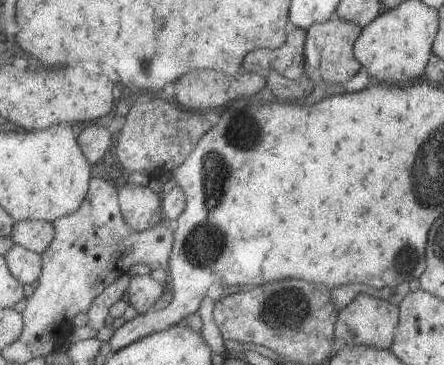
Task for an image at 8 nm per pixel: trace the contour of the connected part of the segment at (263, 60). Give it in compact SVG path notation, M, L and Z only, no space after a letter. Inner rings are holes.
M290 27L285 43L280 48L261 48L247 53L242 61L242 71L266 74L274 69L290 80L298 80L304 74L306 41L307 34L304 29Z

